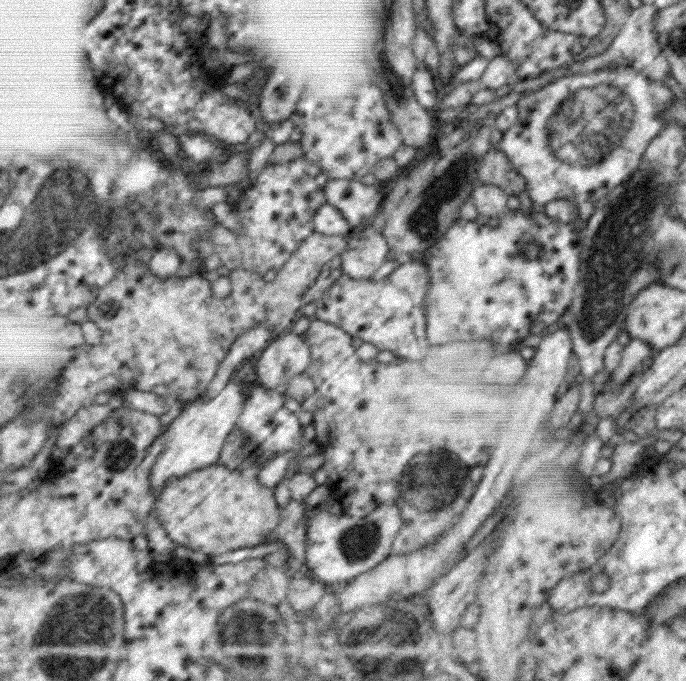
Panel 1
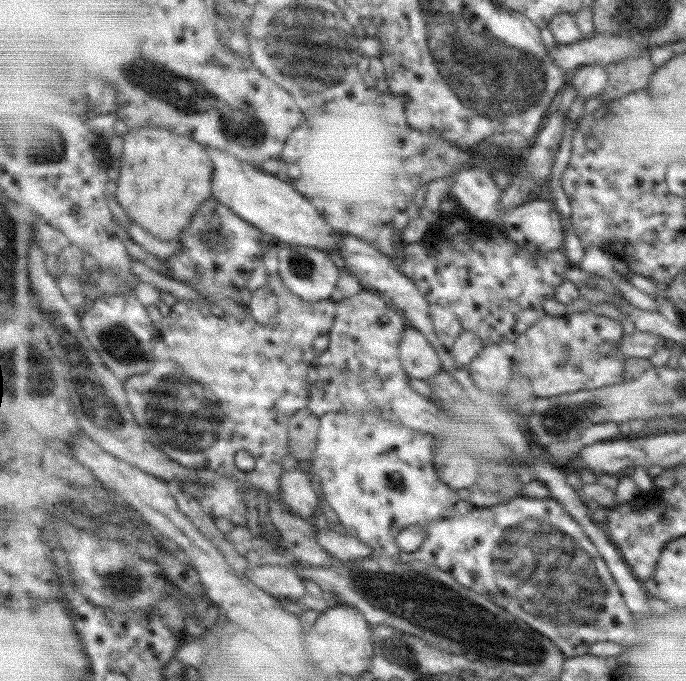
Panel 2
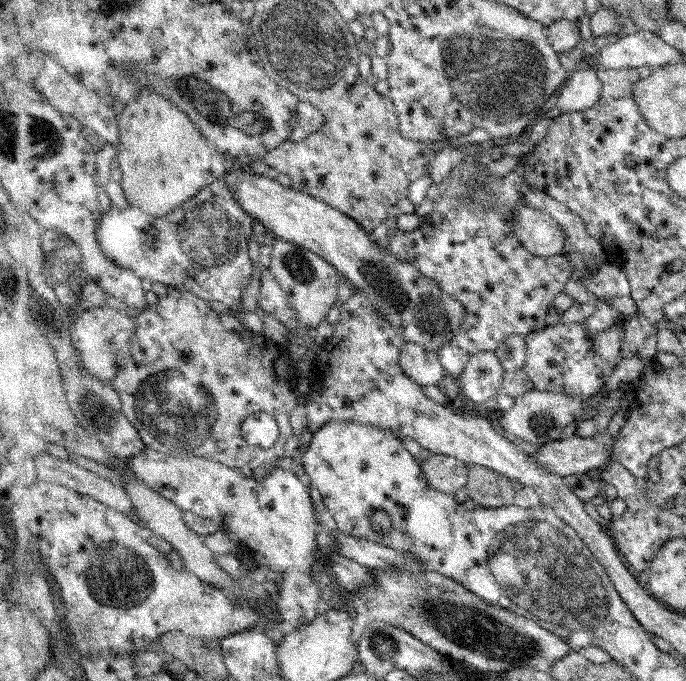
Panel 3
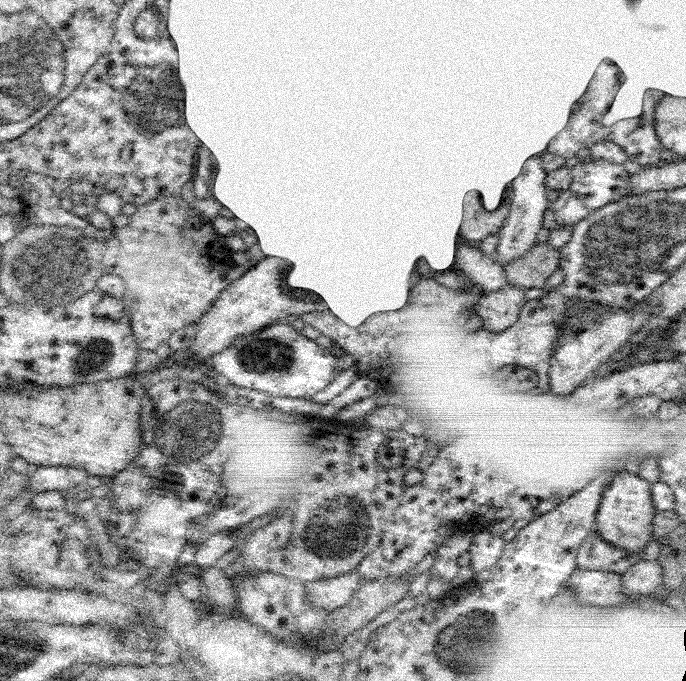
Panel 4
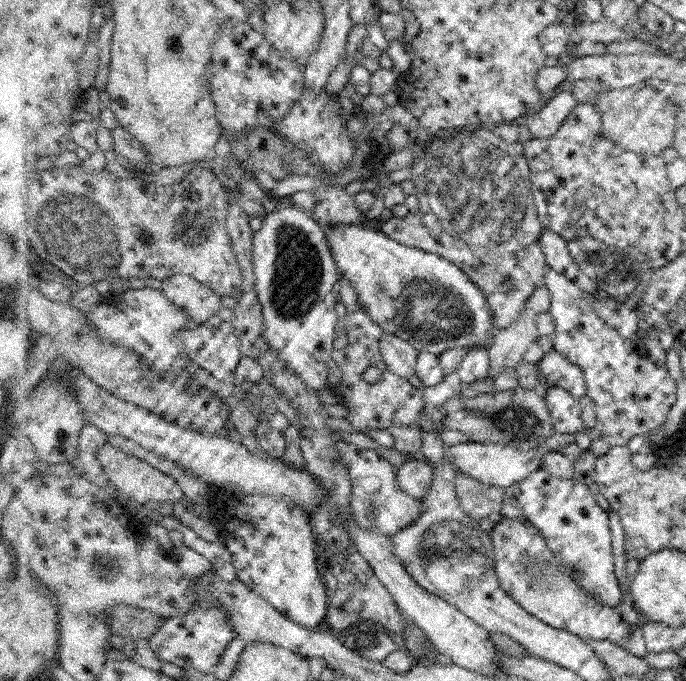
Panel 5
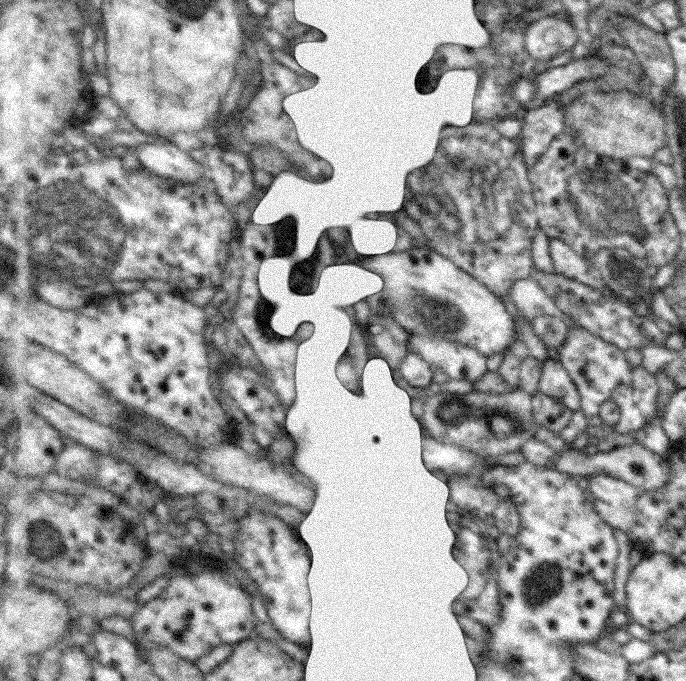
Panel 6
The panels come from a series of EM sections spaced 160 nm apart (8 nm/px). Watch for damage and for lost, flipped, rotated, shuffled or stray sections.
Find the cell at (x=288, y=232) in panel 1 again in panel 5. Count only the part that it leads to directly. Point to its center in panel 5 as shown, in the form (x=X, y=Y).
(x=499, y=246)

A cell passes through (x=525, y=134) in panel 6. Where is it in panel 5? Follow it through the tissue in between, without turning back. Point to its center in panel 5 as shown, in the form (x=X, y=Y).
(x=545, y=124)

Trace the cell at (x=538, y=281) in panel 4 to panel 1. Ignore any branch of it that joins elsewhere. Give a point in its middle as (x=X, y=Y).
(x=496, y=167)

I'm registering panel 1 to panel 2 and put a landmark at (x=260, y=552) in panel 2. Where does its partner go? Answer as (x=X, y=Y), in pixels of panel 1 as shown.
(x=567, y=413)

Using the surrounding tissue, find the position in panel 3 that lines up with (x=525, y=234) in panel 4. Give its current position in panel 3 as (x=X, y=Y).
(x=510, y=469)

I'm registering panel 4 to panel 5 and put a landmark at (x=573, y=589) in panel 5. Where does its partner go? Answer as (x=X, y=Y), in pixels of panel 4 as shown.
(x=660, y=221)

